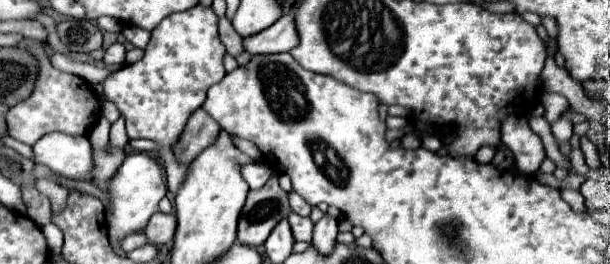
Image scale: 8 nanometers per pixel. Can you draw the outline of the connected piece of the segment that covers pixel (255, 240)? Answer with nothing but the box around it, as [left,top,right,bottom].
[238,172,290,246]

